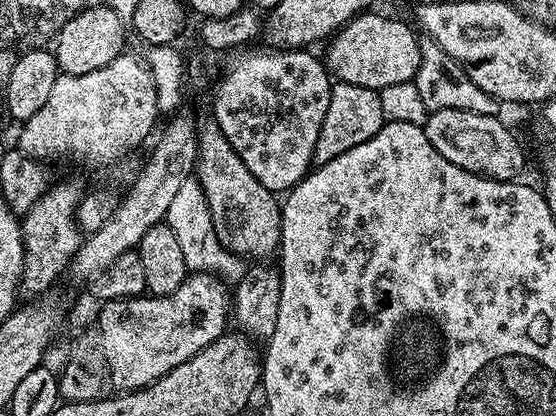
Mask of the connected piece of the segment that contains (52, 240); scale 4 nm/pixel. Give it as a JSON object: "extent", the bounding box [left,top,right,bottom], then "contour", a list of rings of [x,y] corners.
{"extent":[22,182,81,296],"contour":[[[71,182],[52,185],[51,189],[29,208],[27,214],[22,215],[23,250],[27,254],[27,265],[23,271],[22,289],[31,296],[43,296],[62,274],[68,273],[73,256],[79,250],[81,231],[75,213],[79,207],[81,190]]]}

